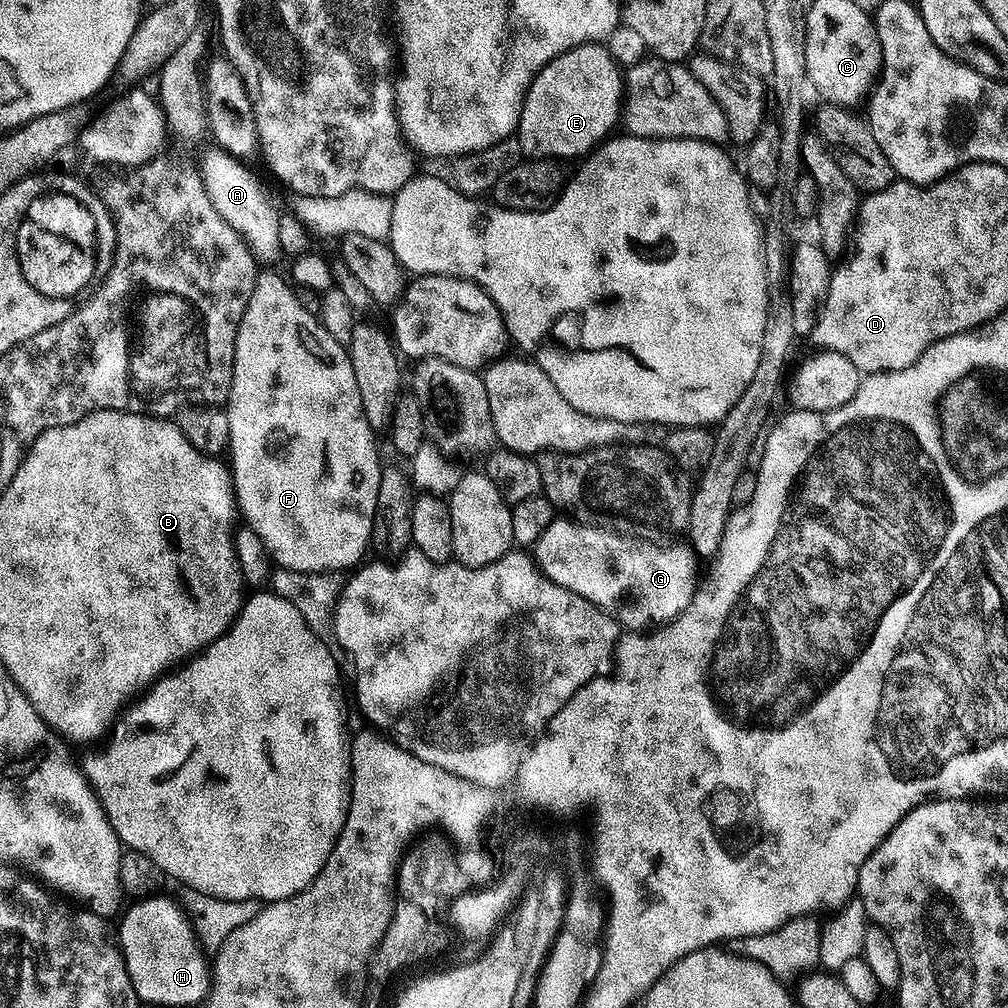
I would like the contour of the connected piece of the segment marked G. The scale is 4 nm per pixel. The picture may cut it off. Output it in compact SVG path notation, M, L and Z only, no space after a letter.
M554 518L535 542L534 559L537 566L546 574L546 578L550 578L550 582L586 598L595 608L600 608L615 617L623 627L625 624L628 627L625 629L648 630L653 626L663 626L681 616L698 587L696 552L684 542L664 543L668 542L641 540L613 532L610 528L581 524L571 518Z

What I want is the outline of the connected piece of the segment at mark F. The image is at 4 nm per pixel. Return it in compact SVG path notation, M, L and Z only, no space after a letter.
M272 274L259 275L246 314L242 314L240 330L236 335L232 385L226 401L226 411L230 418L227 451L232 452L230 471L233 487L236 489L238 512L243 523L252 528L254 534L258 534L258 538L262 538L273 561L281 569L339 573L345 570L344 568L355 569L365 559L364 551L367 553L372 543L372 519L378 502L378 482L382 471L380 452L376 449L377 433L364 417L362 394L358 394L358 382L354 378L354 366L348 357L347 347L337 342L334 334L330 334L330 330L326 330L326 326L320 322L319 315L313 309L311 312L294 293L288 292L288 288L290 289L290 284L284 276L275 280Z

